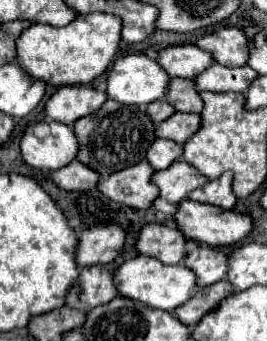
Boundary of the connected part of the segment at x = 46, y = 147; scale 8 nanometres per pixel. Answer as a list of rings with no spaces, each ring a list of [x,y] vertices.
[[[52,122],[50,136],[46,138],[36,138],[32,126],[28,126],[22,136],[20,150],[30,166],[44,170],[58,170],[76,160],[78,138],[74,134],[74,126],[66,126],[60,122],[58,124]]]

